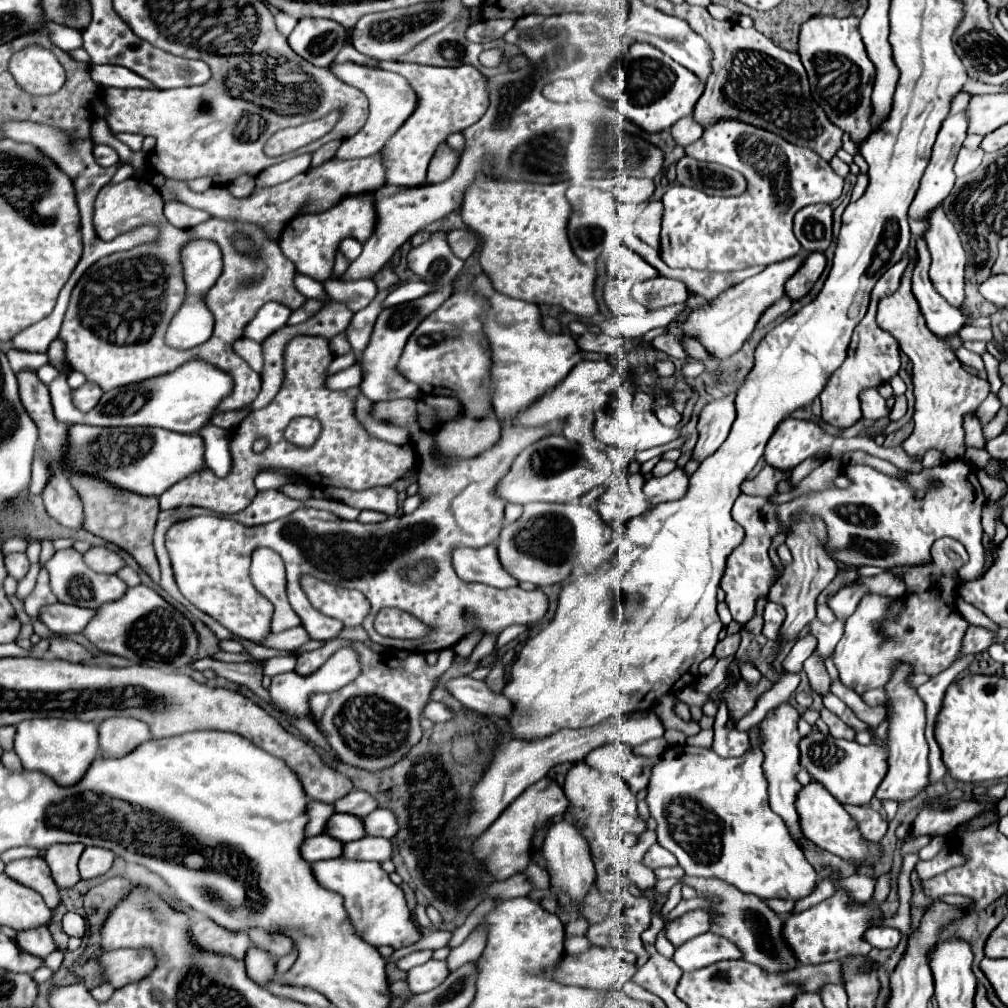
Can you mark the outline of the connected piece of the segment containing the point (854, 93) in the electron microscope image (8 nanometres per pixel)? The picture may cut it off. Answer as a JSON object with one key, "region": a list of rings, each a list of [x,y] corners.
{"region":[[[813,16],[801,24],[799,48],[801,62],[809,74],[811,94],[819,106],[827,112],[829,120],[843,132],[851,134],[853,142],[863,142],[869,132],[869,110],[875,66],[869,60],[865,46],[859,36],[859,18],[835,18],[835,16]]]}

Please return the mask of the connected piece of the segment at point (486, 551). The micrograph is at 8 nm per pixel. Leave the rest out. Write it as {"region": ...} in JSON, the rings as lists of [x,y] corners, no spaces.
{"region":[[[495,544],[483,548],[457,548],[453,552],[453,566],[457,576],[465,582],[483,582],[495,588],[511,588],[519,584],[511,574],[505,574]]]}

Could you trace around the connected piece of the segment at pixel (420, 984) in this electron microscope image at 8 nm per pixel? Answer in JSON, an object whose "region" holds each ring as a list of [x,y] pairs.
{"region":[[[429,960],[407,972],[407,984],[413,994],[423,994],[437,988],[449,976],[449,966],[445,960]]]}

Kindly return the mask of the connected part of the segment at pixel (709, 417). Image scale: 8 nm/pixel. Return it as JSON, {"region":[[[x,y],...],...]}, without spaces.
{"region":[[[735,392],[719,398],[719,400],[711,400],[699,414],[699,442],[693,450],[693,458],[697,460],[705,460],[707,456],[711,456],[729,436],[729,430],[733,426],[731,422],[731,414],[735,414]]]}

